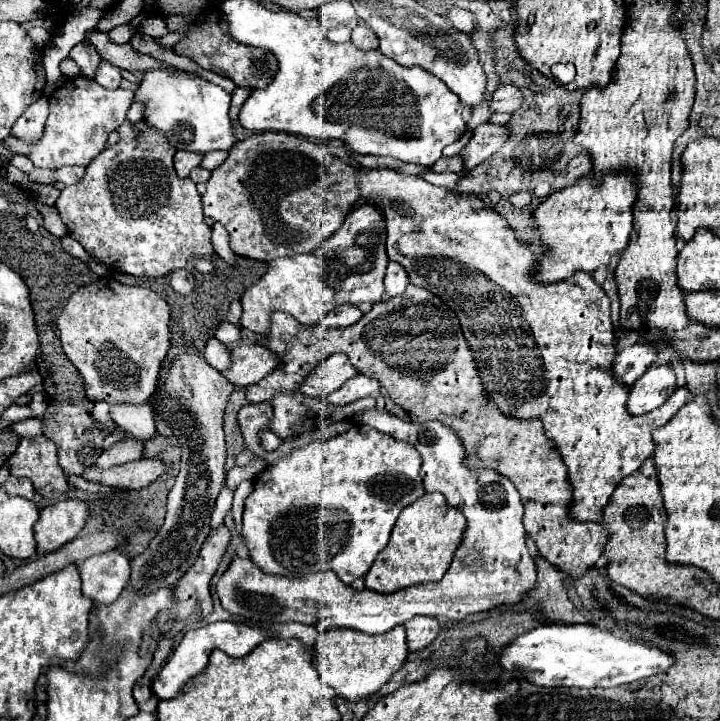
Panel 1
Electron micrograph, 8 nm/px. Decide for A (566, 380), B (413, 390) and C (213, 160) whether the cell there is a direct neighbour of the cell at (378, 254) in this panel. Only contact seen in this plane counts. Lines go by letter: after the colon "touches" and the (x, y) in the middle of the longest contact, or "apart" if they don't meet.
A: touches (385, 227)
B: touches (290, 315)
C: apart

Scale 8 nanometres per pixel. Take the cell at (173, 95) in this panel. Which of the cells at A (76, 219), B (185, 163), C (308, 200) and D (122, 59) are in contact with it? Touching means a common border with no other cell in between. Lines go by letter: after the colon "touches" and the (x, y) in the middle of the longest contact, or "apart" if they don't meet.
A: touches (162, 133)
B: touches (191, 150)
C: touches (234, 146)
D: touches (162, 69)

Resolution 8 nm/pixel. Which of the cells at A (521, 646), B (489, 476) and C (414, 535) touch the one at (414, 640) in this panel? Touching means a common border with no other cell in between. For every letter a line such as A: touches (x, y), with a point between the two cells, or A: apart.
A: apart
B: touches (420, 615)
C: apart

